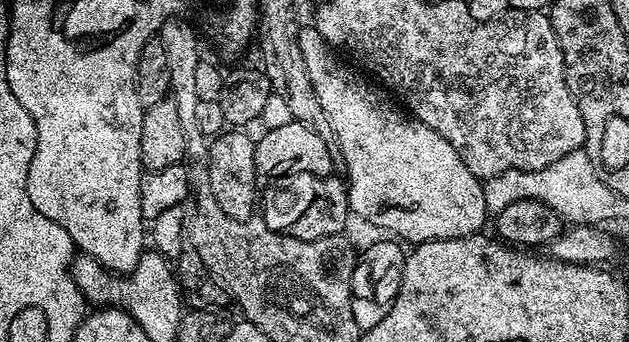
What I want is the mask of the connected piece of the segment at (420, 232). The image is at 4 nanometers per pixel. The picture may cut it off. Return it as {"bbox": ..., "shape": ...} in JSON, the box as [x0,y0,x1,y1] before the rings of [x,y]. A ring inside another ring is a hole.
{"bbox":[300,28,490,244],"shape":[[[314,28],[301,29],[300,47],[314,92],[318,92],[318,100],[322,108],[326,108],[326,116],[330,116],[334,132],[340,139],[340,151],[344,157],[343,169],[348,170],[346,182],[349,211],[380,230],[389,230],[392,233],[389,235],[408,244],[481,233],[485,229],[484,221],[489,221],[490,218],[484,182],[476,178],[470,168],[466,168],[452,145],[438,132],[434,132],[434,128],[405,113],[393,101],[387,89],[369,80],[355,65],[347,66],[339,58],[341,55]]]}

